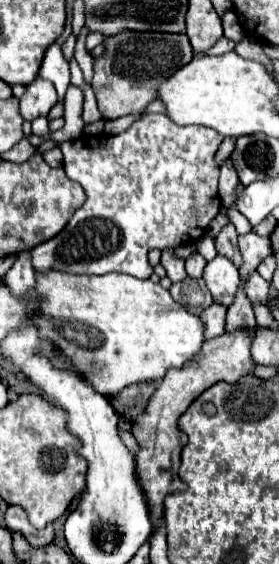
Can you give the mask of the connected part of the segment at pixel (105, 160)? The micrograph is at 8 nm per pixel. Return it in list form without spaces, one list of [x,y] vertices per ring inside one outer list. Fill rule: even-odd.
[[[146,114],[122,134],[82,136],[70,142],[62,142],[60,148],[64,152],[64,170],[68,172],[70,180],[80,182],[88,198],[84,206],[74,212],[74,216],[58,236],[42,242],[32,250],[34,270],[60,270],[86,276],[122,272],[142,280],[150,278],[152,266],[148,264],[148,252],[152,248],[178,248],[180,244],[202,238],[210,220],[220,212],[220,168],[214,156],[222,140],[224,138],[212,128],[178,126],[168,120],[166,114]]]

